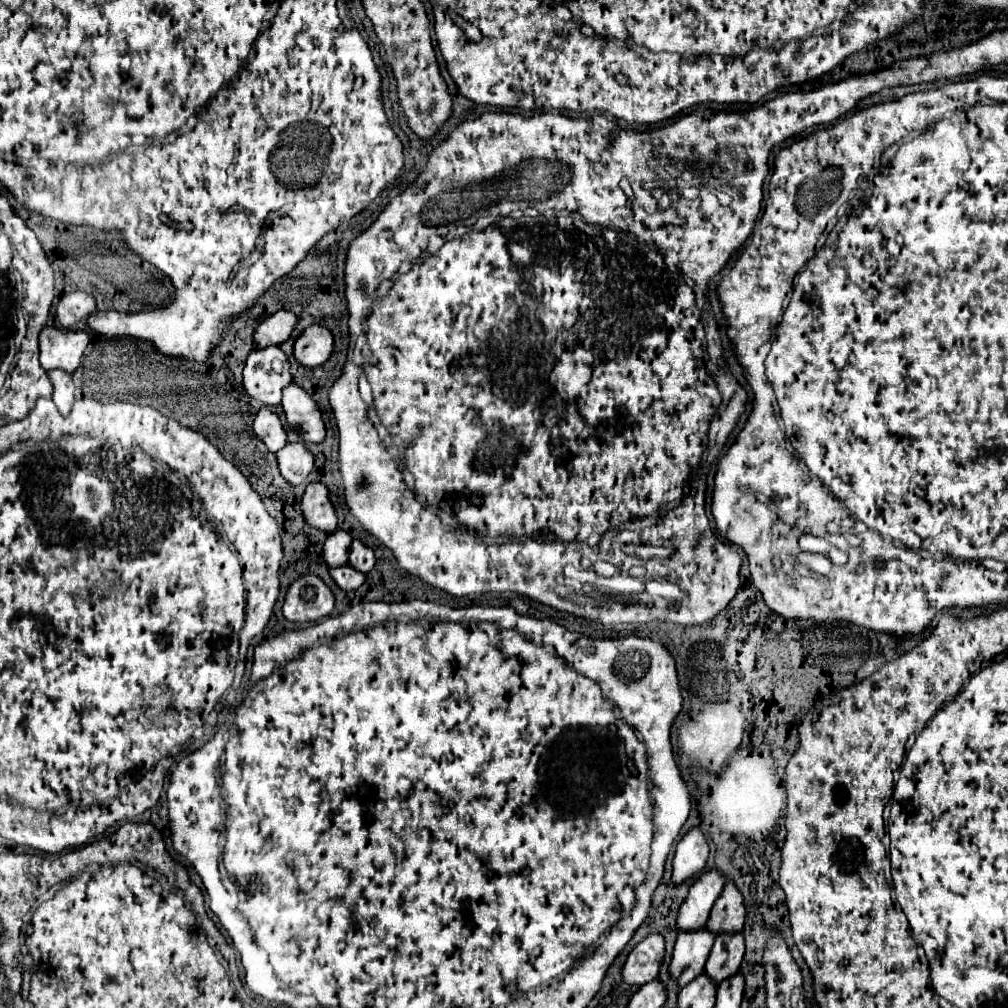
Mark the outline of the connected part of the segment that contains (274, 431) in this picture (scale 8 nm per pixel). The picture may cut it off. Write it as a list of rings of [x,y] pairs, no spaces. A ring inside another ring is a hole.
[[[262,408],[254,420],[254,434],[266,444],[270,452],[278,452],[286,444],[286,430],[272,408]]]

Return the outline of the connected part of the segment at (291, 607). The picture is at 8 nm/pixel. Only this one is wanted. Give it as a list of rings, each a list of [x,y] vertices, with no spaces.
[[[302,574],[288,590],[284,600],[284,618],[294,624],[318,622],[334,610],[334,594],[314,574]]]

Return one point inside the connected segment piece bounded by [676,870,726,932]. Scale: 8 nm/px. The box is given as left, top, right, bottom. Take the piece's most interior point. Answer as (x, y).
(693, 914)

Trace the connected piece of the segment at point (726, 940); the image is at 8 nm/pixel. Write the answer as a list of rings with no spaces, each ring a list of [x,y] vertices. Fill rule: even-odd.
[[[718,936],[710,958],[706,962],[706,976],[720,984],[722,980],[732,978],[740,970],[740,962],[744,956],[744,938],[740,936]]]

